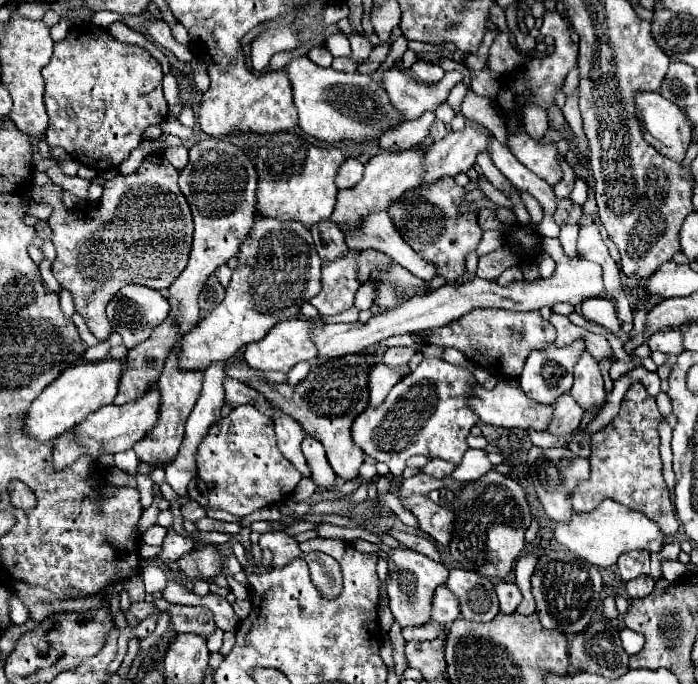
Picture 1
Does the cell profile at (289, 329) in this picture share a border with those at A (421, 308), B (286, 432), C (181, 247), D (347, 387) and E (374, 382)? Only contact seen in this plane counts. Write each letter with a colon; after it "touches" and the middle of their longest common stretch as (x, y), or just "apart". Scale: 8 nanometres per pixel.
A: touches (313, 341)
B: apart
C: apart
D: touches (253, 367)
E: apart

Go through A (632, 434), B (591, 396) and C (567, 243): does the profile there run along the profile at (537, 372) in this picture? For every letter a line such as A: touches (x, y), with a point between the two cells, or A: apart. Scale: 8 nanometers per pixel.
A: apart
B: touches (572, 370)
C: apart

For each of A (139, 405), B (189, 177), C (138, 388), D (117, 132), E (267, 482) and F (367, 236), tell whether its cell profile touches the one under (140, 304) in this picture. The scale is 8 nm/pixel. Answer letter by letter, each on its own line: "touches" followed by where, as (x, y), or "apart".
A: apart
B: touches (168, 302)
C: touches (151, 333)
D: apart
E: apart
F: apart

